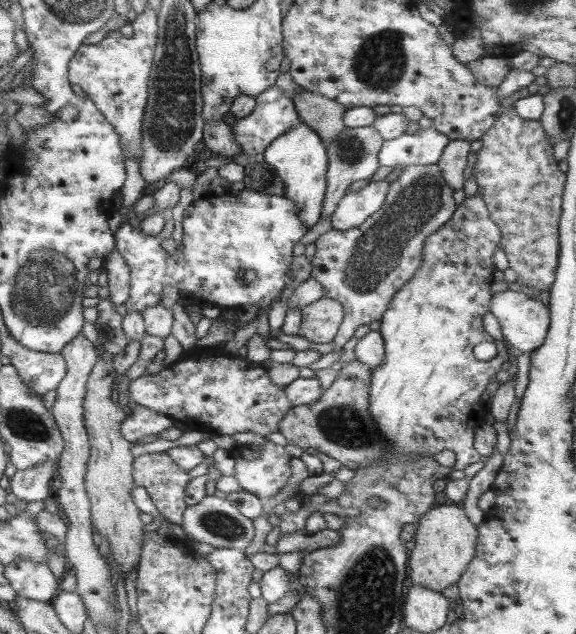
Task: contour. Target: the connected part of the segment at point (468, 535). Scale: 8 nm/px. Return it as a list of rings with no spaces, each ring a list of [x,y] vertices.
[[[450,503],[434,507],[428,514],[425,514],[418,523],[416,531],[416,545],[410,551],[411,560],[409,561],[409,579],[412,586],[428,587],[428,589],[442,593],[450,586],[457,586],[476,556],[479,541],[478,525],[468,518],[467,511],[463,509],[462,504]]]

